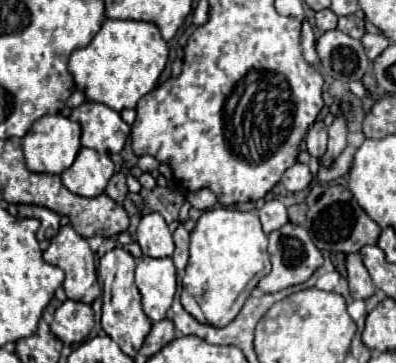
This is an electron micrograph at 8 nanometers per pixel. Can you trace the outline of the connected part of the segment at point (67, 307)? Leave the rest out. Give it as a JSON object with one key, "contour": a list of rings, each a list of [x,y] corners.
{"contour":[[[66,300],[54,312],[54,320],[50,324],[50,332],[66,346],[80,344],[88,338],[94,328],[94,312],[90,304]]]}

